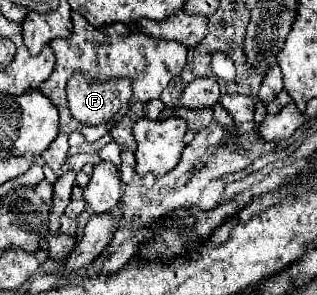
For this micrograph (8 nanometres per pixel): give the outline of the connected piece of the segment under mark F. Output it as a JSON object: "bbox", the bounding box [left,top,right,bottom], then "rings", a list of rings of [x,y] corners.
{"bbox":[67,73,131,125],"rings":[[[73,73],[67,99],[71,115],[81,125],[101,125],[131,101],[131,85],[129,81],[85,81],[83,73]]]}

